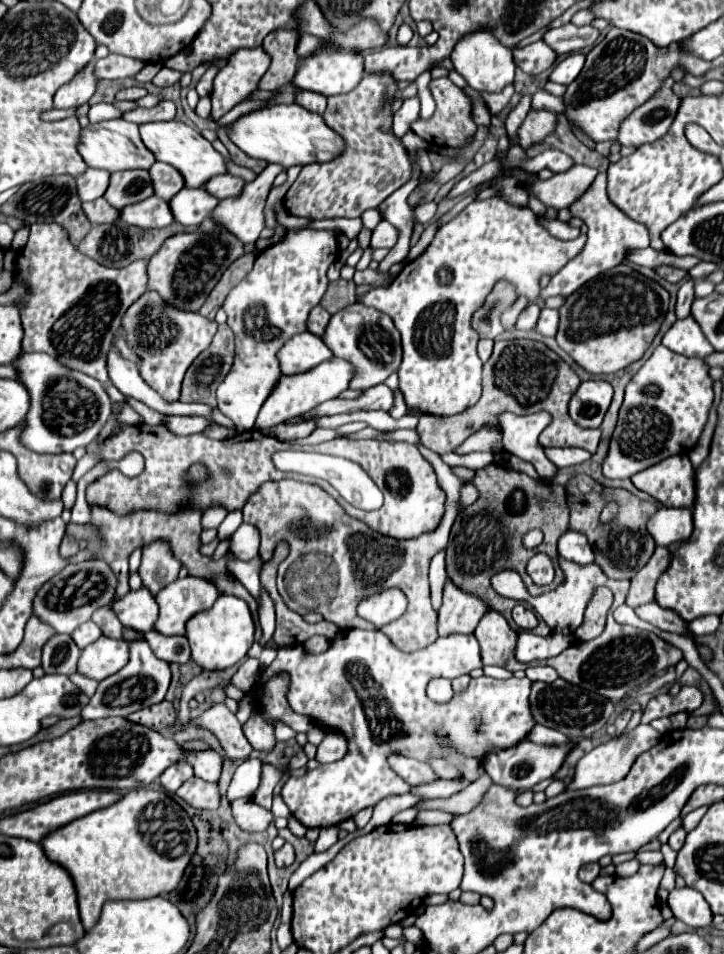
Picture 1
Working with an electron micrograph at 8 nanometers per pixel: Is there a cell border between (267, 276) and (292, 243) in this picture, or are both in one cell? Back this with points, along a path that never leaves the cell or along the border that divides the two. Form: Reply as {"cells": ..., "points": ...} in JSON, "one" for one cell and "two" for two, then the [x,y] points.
{"cells":"one","points":[[269,258]]}

